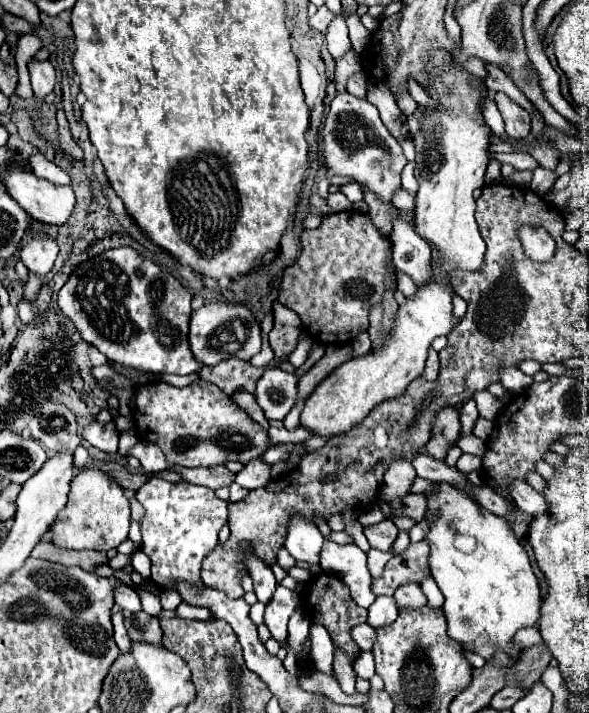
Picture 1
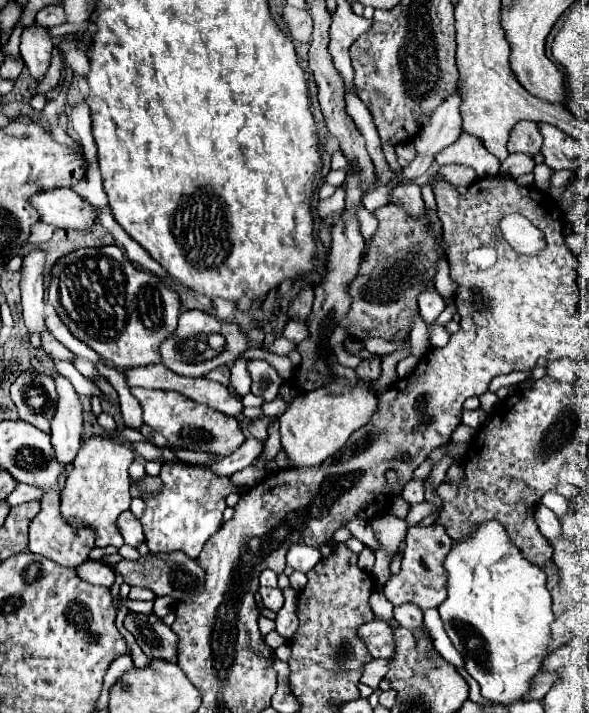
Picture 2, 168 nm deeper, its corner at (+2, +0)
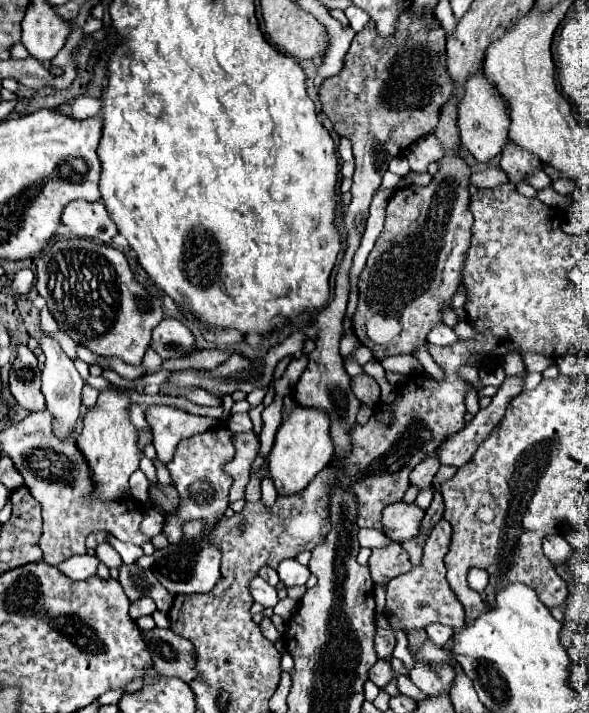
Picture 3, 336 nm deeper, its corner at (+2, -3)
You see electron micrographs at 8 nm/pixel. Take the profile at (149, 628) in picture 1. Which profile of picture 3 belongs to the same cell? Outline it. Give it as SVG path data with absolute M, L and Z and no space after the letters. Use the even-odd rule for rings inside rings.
M143 630L143 640L151 652L153 668L163 676L177 676L185 682L195 678L195 650L193 644L171 630Z

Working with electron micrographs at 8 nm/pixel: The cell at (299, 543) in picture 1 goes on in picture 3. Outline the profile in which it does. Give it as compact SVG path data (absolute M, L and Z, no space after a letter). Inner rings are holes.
M289 558L289 560L283 560L277 568L277 574L281 578L281 582L289 588L289 586L297 586L297 584L305 584L307 578L311 576L309 568L299 564L295 558Z

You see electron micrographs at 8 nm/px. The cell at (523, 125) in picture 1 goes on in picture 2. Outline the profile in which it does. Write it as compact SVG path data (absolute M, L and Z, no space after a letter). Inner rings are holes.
M519 121L511 129L511 137L507 143L509 153L525 153L525 155L537 155L541 151L543 137L537 129L537 123L533 121Z

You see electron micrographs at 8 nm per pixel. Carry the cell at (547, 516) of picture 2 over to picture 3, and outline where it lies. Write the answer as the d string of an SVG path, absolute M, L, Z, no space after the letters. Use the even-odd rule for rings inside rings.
M553 534L543 540L543 552L553 564L561 564L573 552L573 548L565 538L561 538L559 534Z

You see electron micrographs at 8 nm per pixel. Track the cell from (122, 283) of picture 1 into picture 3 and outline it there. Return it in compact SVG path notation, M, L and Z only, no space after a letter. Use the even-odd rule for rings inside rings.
M69 238L55 242L49 252L45 252L37 262L35 286L47 300L47 308L57 320L59 328L69 334L75 344L81 344L99 356L117 356L133 366L141 364L141 358L147 350L147 334L151 334L151 330L165 318L161 298L149 294L147 288L137 282L125 254L117 248L95 244L89 240Z

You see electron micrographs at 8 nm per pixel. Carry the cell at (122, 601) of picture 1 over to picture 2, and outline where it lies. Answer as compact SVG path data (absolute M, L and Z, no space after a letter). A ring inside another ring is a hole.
M87 559L85 563L77 565L77 575L87 581L87 583L93 583L93 585L103 585L103 587L113 587L115 583L115 573L103 565L101 561L91 561Z

